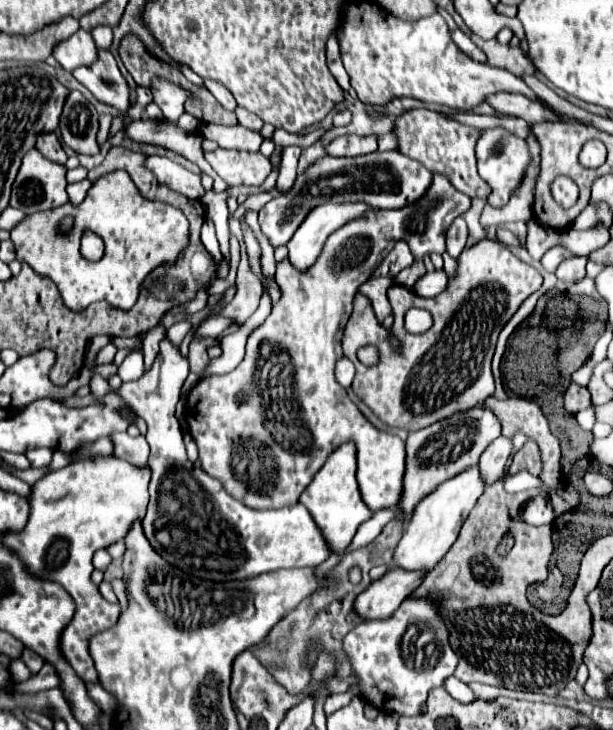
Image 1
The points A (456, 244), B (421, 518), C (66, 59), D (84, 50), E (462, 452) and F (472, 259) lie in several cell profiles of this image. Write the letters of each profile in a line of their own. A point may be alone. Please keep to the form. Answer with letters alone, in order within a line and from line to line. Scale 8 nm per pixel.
A
B
C D
E
F

